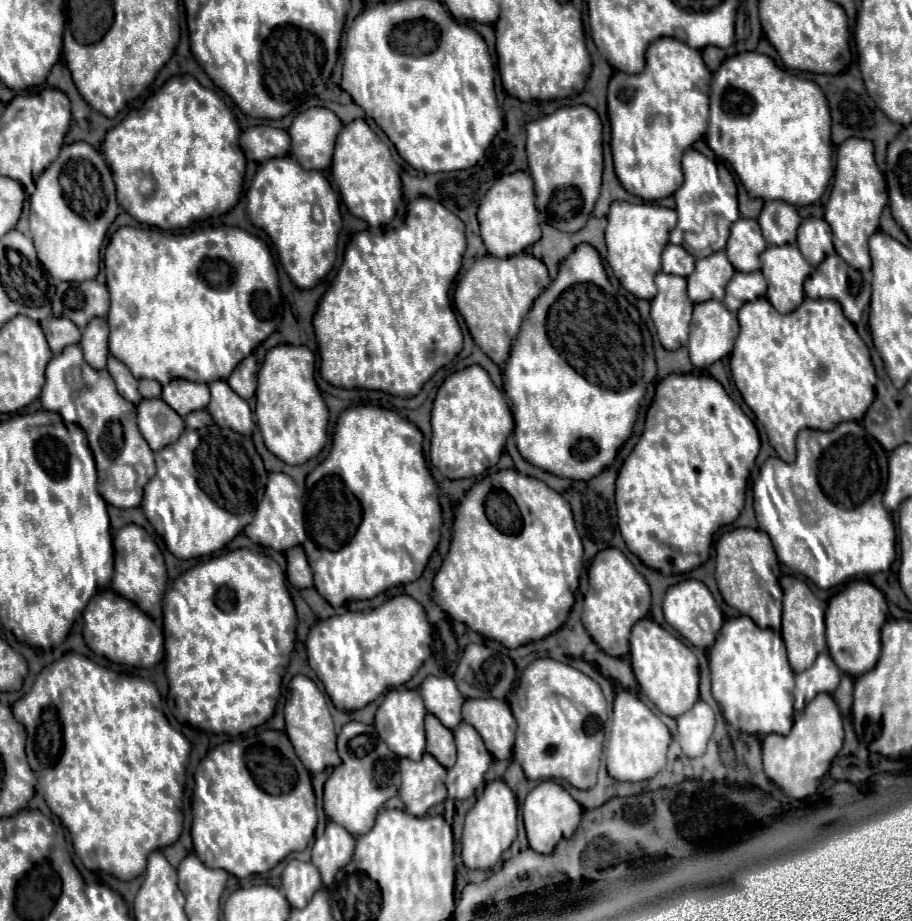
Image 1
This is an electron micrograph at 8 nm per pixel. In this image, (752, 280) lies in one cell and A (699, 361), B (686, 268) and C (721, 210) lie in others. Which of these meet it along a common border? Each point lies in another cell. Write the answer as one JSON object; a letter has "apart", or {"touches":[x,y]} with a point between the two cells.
{"A":{"touches":[727,308]},"B":"apart","C":"apart"}

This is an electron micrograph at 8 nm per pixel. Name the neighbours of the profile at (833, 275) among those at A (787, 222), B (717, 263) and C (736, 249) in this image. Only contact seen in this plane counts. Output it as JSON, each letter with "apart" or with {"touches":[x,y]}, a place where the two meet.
{"A":"apart","B":"apart","C":"apart"}

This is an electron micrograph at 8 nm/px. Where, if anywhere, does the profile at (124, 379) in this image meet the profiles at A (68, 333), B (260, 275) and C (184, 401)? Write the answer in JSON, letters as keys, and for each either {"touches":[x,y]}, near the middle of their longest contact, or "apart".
{"A":"apart","B":{"touches":[124,364]},"C":"apart"}

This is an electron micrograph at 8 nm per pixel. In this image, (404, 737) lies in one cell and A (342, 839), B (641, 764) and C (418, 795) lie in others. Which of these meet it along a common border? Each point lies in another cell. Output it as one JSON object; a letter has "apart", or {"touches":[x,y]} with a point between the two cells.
{"A":"apart","B":"apart","C":{"touches":[412,759]}}

